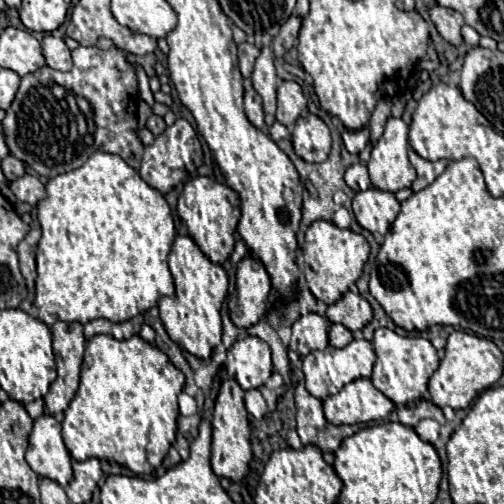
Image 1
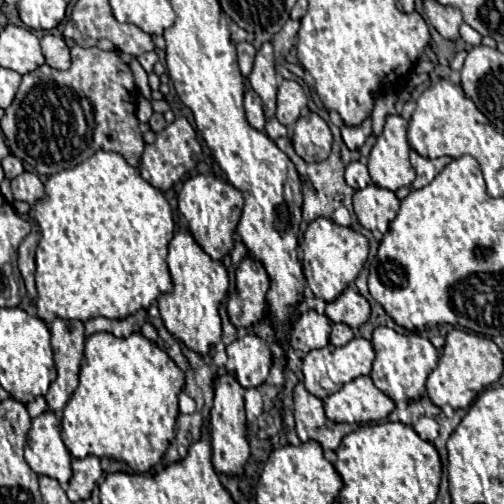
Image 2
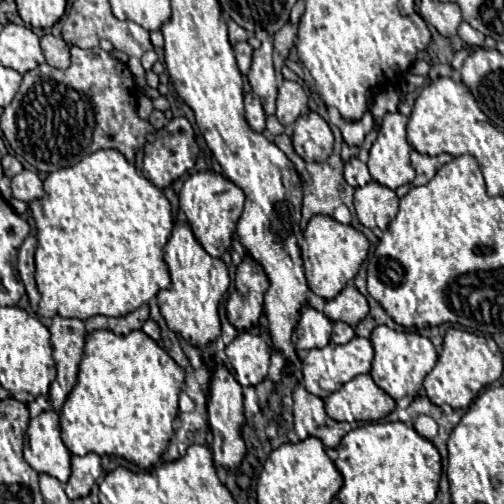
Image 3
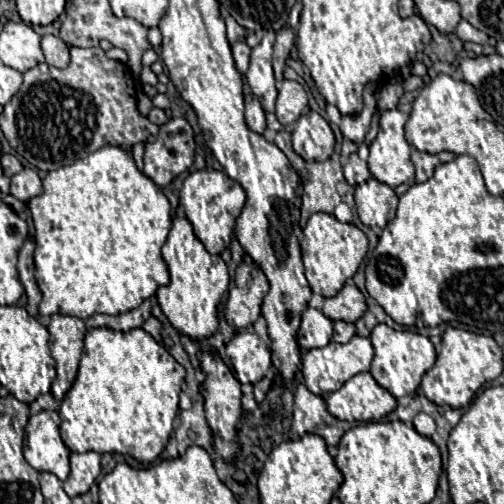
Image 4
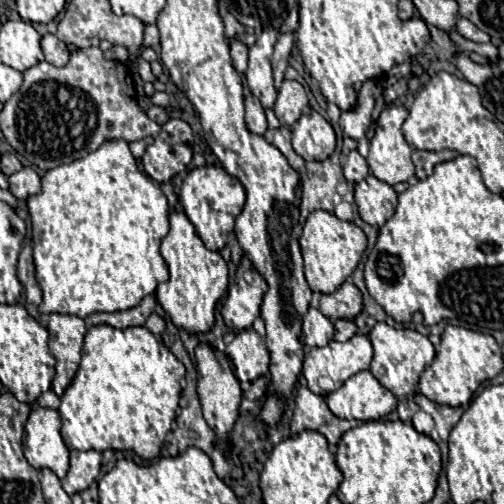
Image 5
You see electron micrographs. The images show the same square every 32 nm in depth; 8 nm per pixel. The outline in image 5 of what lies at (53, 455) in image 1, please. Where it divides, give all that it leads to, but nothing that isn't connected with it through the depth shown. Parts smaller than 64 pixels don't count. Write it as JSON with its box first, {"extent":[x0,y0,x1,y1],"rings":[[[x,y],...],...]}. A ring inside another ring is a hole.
{"extent":[24,406,68,478],"rings":[[[36,406],[28,416],[28,428],[24,424],[24,456],[34,468],[50,468],[58,478],[64,478],[68,472],[68,448],[60,436],[60,426],[56,410]]]}

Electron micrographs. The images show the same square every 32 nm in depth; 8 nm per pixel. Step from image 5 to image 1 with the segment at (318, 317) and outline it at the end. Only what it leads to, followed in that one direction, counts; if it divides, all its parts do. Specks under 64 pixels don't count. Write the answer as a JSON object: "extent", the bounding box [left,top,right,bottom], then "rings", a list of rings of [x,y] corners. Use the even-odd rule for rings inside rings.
{"extent":[290,312,328,356],"rings":[[[314,312],[300,316],[292,324],[292,340],[290,350],[298,352],[300,356],[306,356],[312,350],[324,350],[328,346],[328,322],[324,316],[318,316]]]}

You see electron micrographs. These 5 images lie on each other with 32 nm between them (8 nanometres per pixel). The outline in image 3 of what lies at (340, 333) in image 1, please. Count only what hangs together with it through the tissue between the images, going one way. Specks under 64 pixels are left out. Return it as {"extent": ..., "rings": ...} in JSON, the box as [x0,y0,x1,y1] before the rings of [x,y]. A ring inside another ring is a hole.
{"extent":[332,322,356,344],"rings":[[[336,322],[334,324],[334,332],[332,332],[332,342],[334,344],[346,344],[354,336],[356,336],[356,332],[354,332],[354,328],[350,324],[346,324],[346,322]]]}

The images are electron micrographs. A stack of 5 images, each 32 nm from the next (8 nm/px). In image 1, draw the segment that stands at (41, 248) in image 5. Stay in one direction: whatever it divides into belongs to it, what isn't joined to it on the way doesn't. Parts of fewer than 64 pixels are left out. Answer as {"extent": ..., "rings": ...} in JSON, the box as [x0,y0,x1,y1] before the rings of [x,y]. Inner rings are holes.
{"extent":[36,152,176,326],"rings":[[[96,152],[76,170],[58,174],[46,184],[46,198],[36,204],[42,238],[36,250],[36,308],[38,318],[52,326],[56,320],[80,322],[106,318],[124,322],[132,316],[148,312],[158,304],[160,296],[174,294],[172,274],[168,270],[168,254],[176,236],[174,220],[164,194],[148,186],[138,170],[128,166],[120,156]]]}

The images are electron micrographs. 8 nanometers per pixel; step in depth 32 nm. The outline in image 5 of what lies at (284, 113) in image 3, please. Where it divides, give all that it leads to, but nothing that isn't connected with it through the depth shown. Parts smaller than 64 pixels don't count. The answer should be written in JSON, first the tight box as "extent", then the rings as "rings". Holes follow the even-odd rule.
{"extent":[274,80,310,126],"rings":[[[284,80],[277,94],[274,112],[282,126],[292,126],[301,115],[310,112],[306,90],[296,80]]]}

